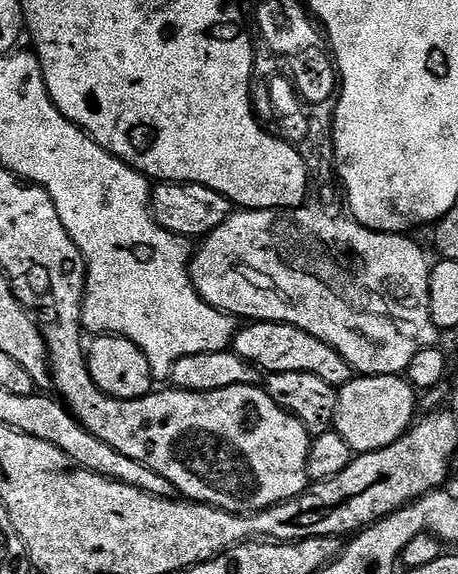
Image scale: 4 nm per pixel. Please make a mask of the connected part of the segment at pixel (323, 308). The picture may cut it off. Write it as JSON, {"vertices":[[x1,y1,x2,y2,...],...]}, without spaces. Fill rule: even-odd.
{"vertices":[[326,192,326,196,312,196,306,203,298,208,255,208,253,210,234,210,230,217,216,230,212,230,201,241,199,248,193,249,190,258,190,281,194,283,194,289,204,302,208,302,213,308,227,312,229,316,241,318,246,322,267,320,277,324,291,324,308,334,312,338,320,338,332,350,336,350,349,362,355,373,364,376,397,376,405,373,408,362,420,354,420,350,433,348,439,343,440,330,432,322,430,303,428,302,428,286,430,285,431,261,426,261,420,245,409,235,402,240,390,240,390,236,370,236,370,232,362,232,358,224,350,224,350,220,342,217,342,212,336,206,338,200]]}

